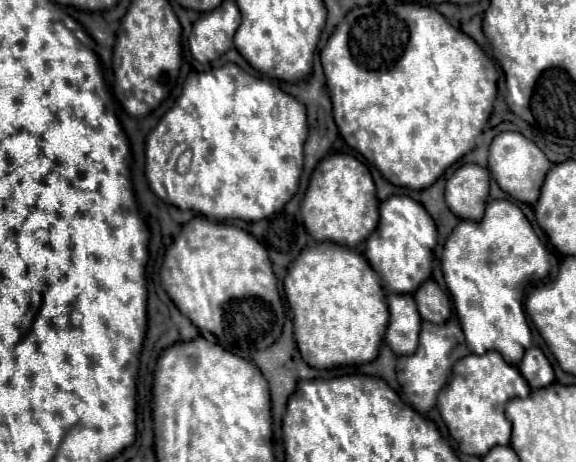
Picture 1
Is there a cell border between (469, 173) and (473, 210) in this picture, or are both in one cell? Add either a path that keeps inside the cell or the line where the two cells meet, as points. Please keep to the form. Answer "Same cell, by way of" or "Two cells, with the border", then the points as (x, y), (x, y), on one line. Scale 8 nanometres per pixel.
Same cell, by way of (473, 192)

